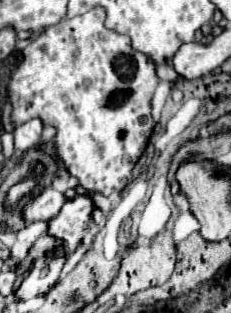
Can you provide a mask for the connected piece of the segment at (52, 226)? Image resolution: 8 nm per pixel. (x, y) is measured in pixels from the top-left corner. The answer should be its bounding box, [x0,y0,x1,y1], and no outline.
[46,194,92,258]

